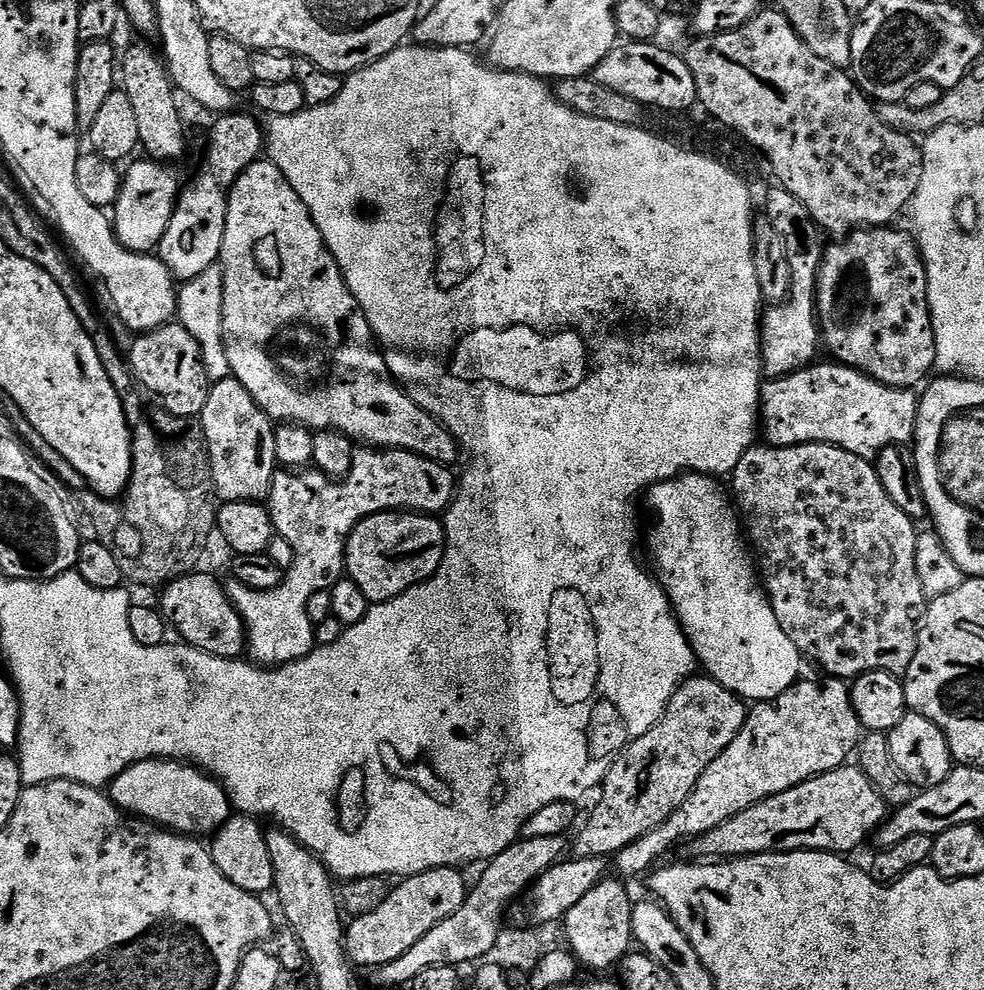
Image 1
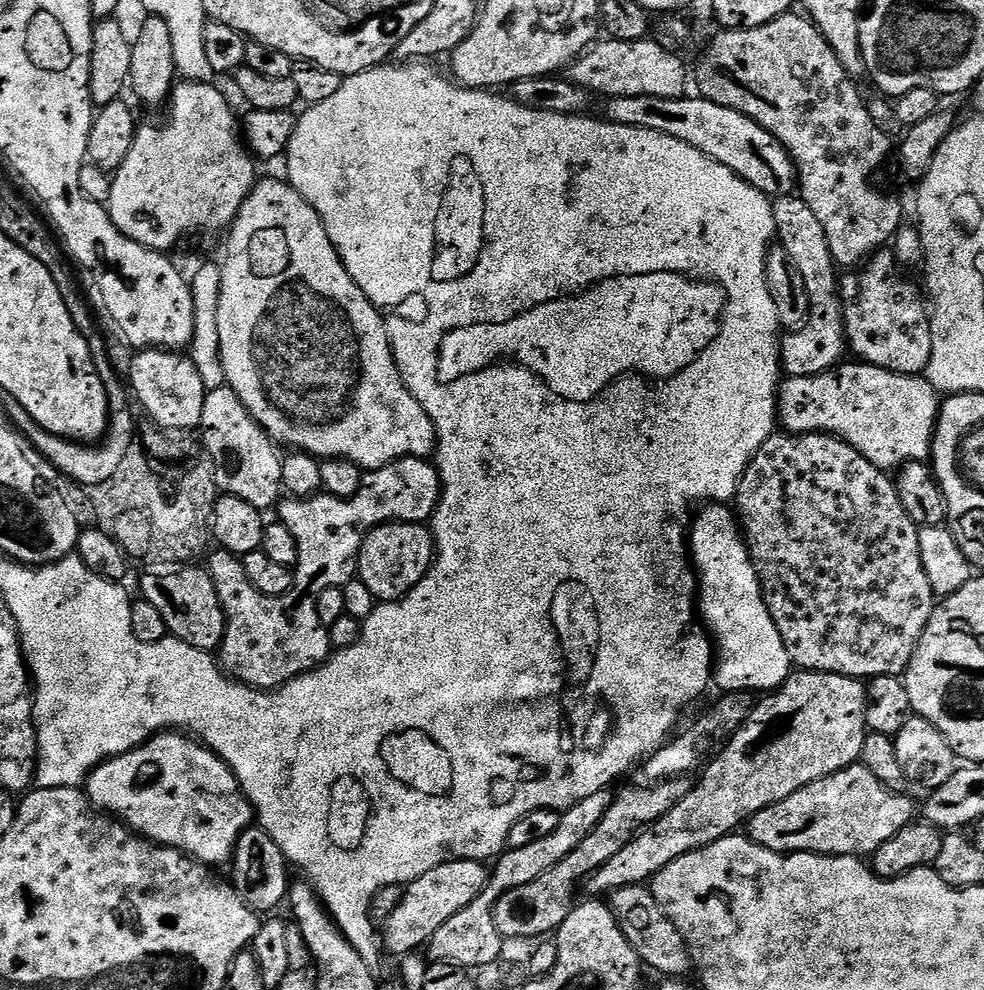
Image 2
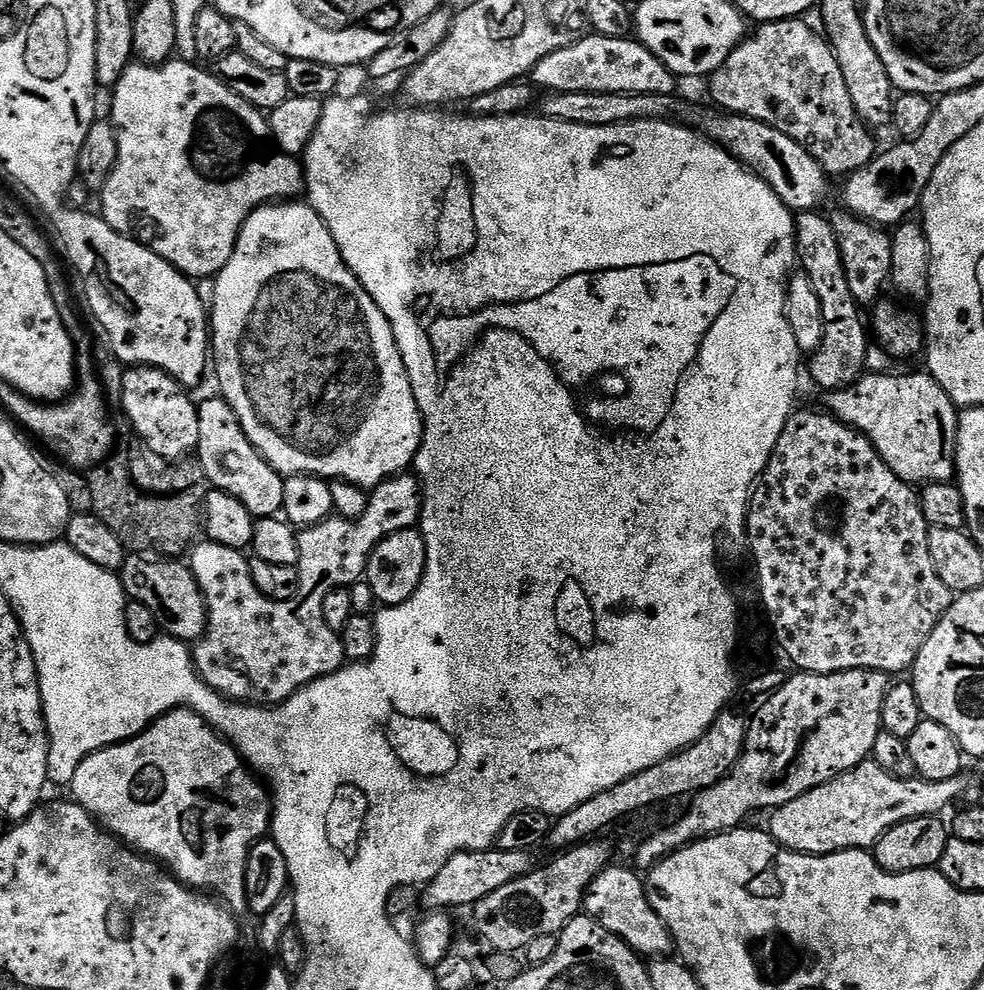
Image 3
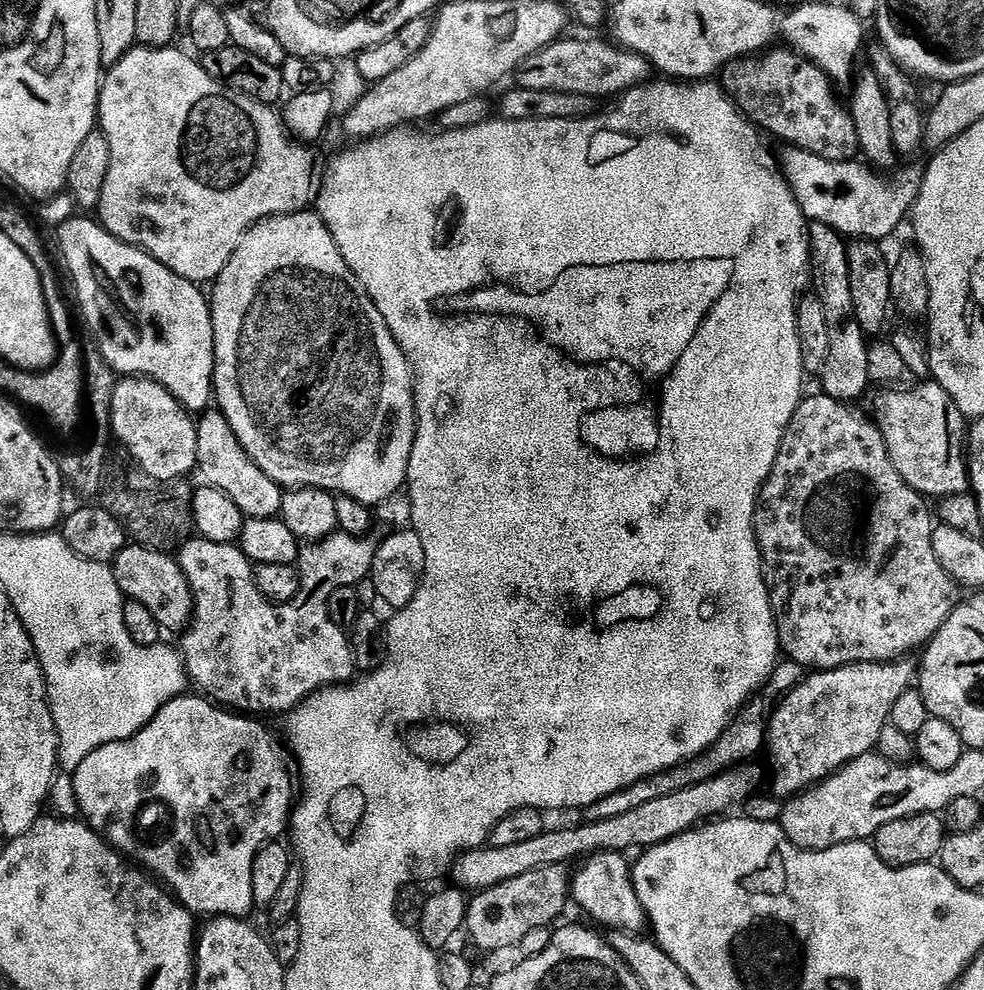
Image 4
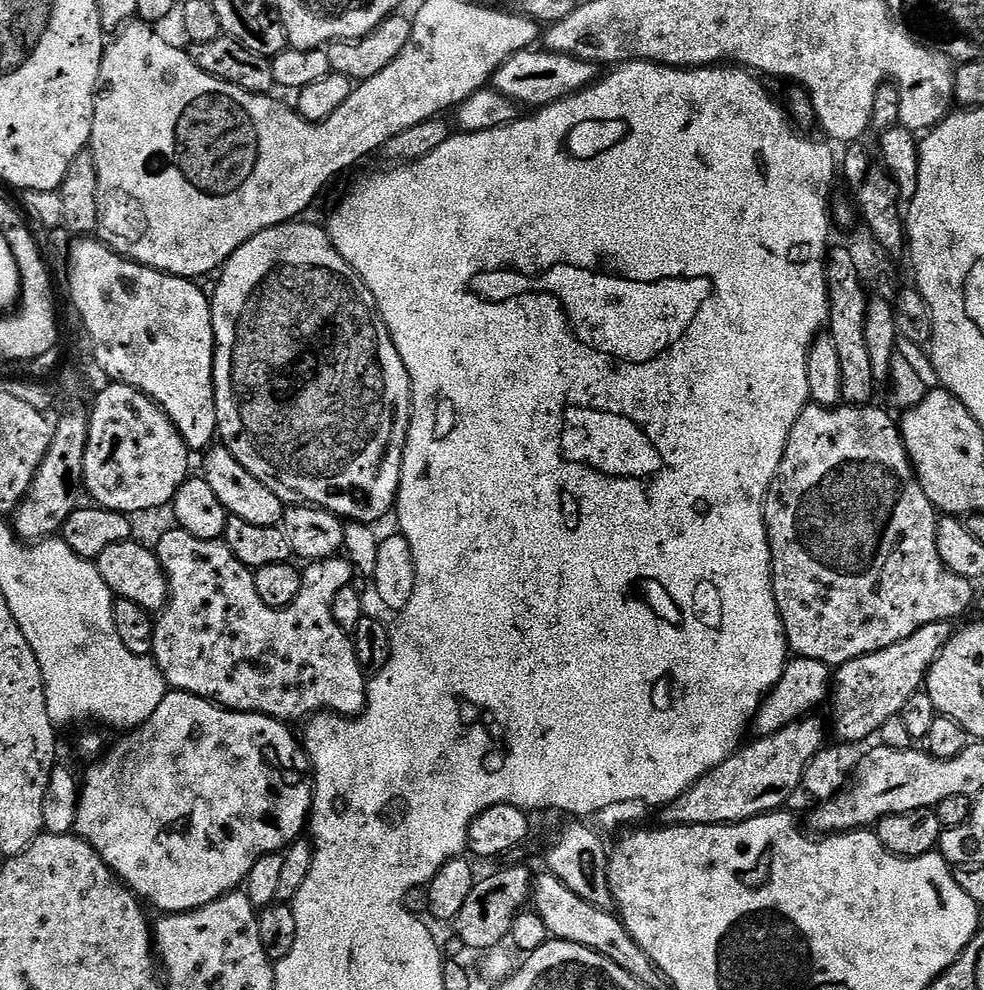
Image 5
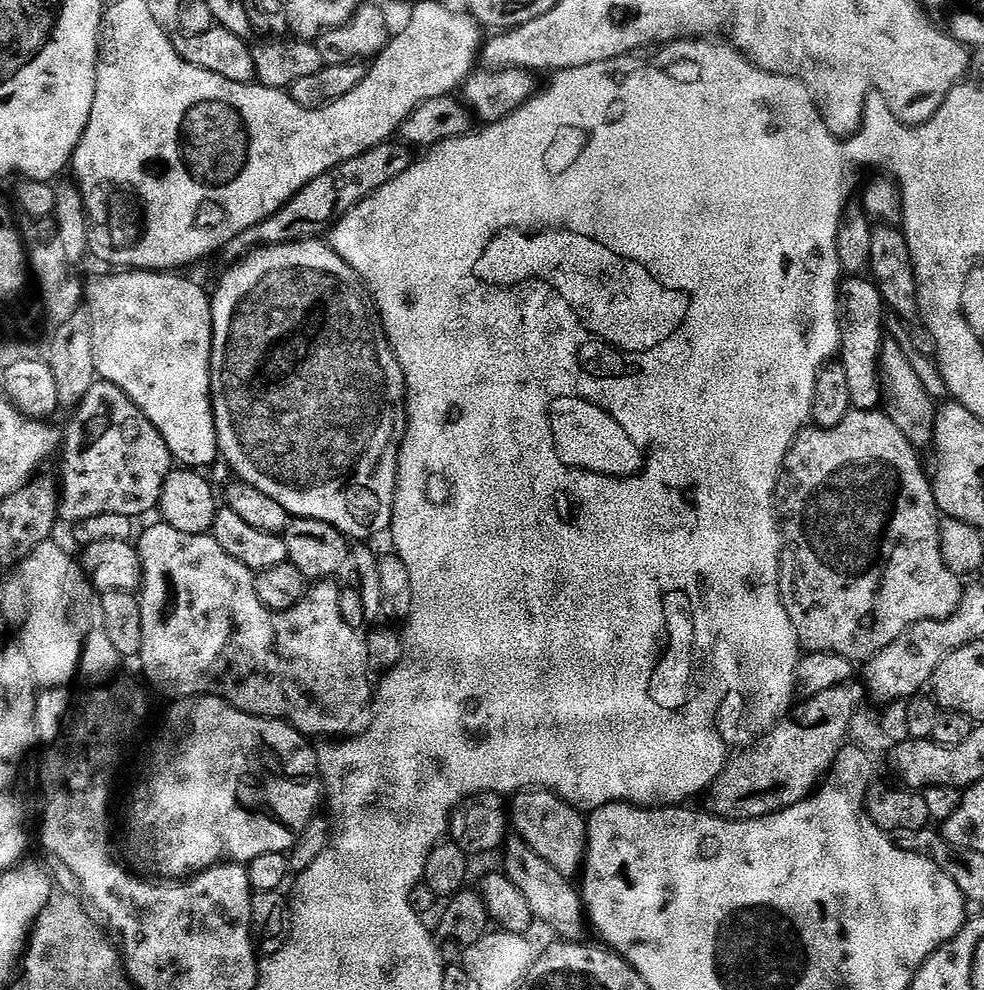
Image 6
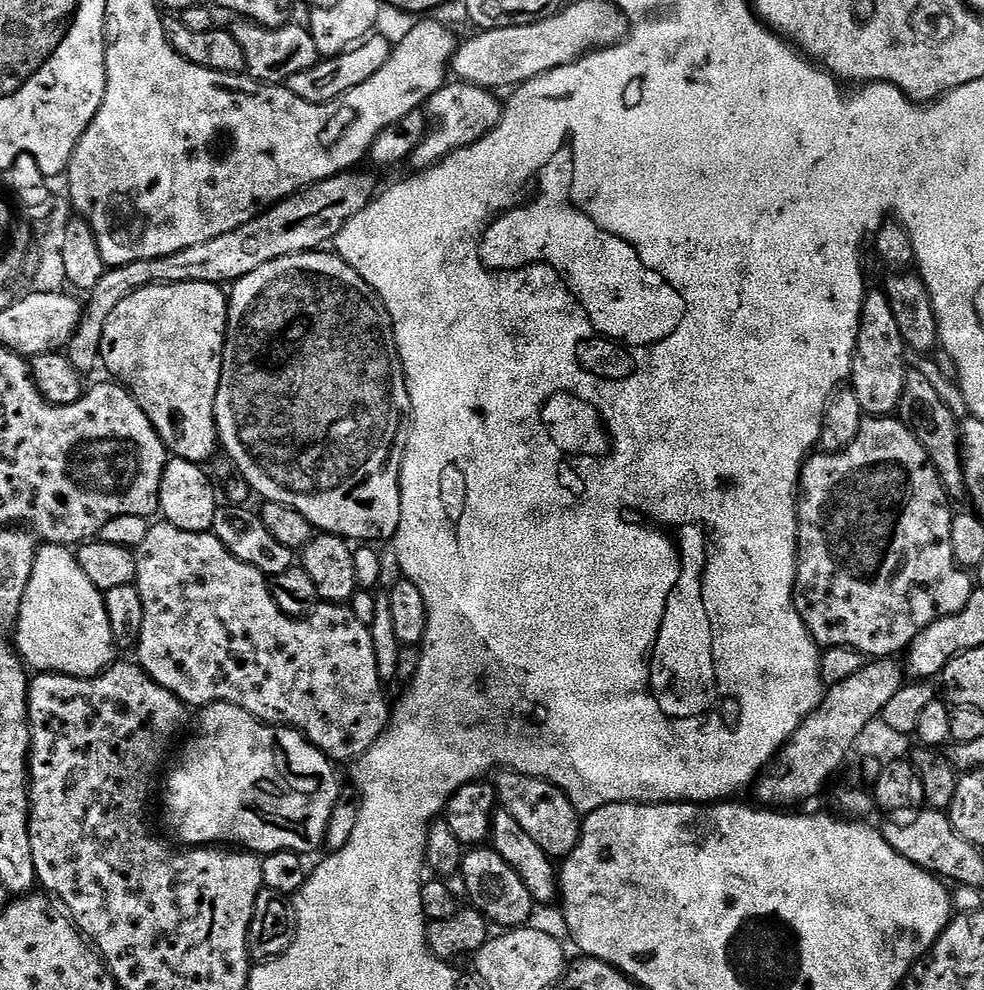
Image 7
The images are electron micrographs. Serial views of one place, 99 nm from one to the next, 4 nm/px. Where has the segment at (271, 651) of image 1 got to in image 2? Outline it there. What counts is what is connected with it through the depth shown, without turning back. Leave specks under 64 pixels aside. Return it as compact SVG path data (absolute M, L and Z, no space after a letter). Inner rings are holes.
M407 456L401 460L390 462L381 468L374 468L364 472L364 481L358 490L358 494L354 494L350 498L338 498L337 496L330 496L327 494L317 494L314 496L305 496L303 498L284 498L281 499L278 505L279 523L286 526L286 530L290 530L290 534L294 534L294 542L298 542L298 562L294 569L292 578L292 588L286 594L281 596L261 596L258 590L254 590L250 586L243 586L244 588L236 588L236 576L238 580L238 568L232 564L211 564L207 565L207 570L212 575L214 582L214 590L218 590L218 598L224 607L224 613L228 619L226 626L226 634L224 641L220 643L218 649L218 663L224 669L227 675L231 676L233 680L239 680L242 684L249 684L251 688L258 688L261 690L275 690L281 688L283 684L289 684L294 678L298 678L303 672L309 672L310 669L318 667L328 659L330 653L333 651L332 643L328 637L328 629L318 618L318 594L322 594L322 590L330 590L330 586L338 586L343 588L357 575L358 561L360 559L360 551L362 550L362 542L366 537L376 529L380 524L424 524L431 521L432 516L436 513L436 507L440 501L440 493L442 489L440 486L440 471L435 466L431 459L423 456Z

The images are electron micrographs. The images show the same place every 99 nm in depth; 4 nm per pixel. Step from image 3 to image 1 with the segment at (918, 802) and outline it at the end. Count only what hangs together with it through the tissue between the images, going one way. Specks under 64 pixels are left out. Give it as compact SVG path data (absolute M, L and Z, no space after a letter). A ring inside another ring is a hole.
M845 766L835 768L821 776L810 778L782 794L774 794L774 798L766 798L750 810L742 810L742 814L734 814L705 836L691 841L693 857L707 858L712 862L734 860L741 856L762 856L770 852L830 852L833 854L852 854L864 839L871 837L886 819L886 805L878 790L861 772L859 767Z

